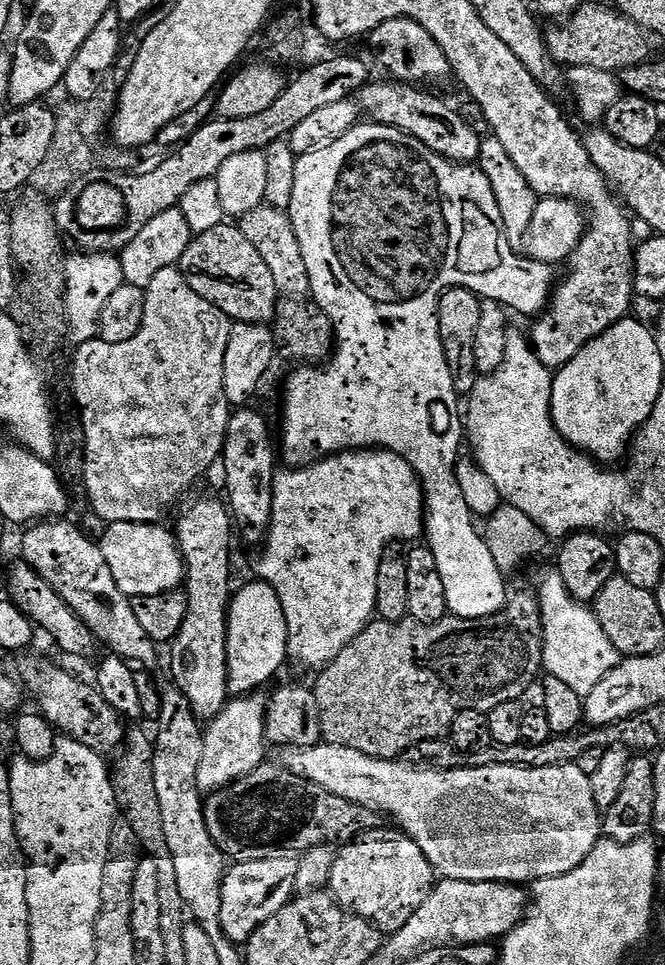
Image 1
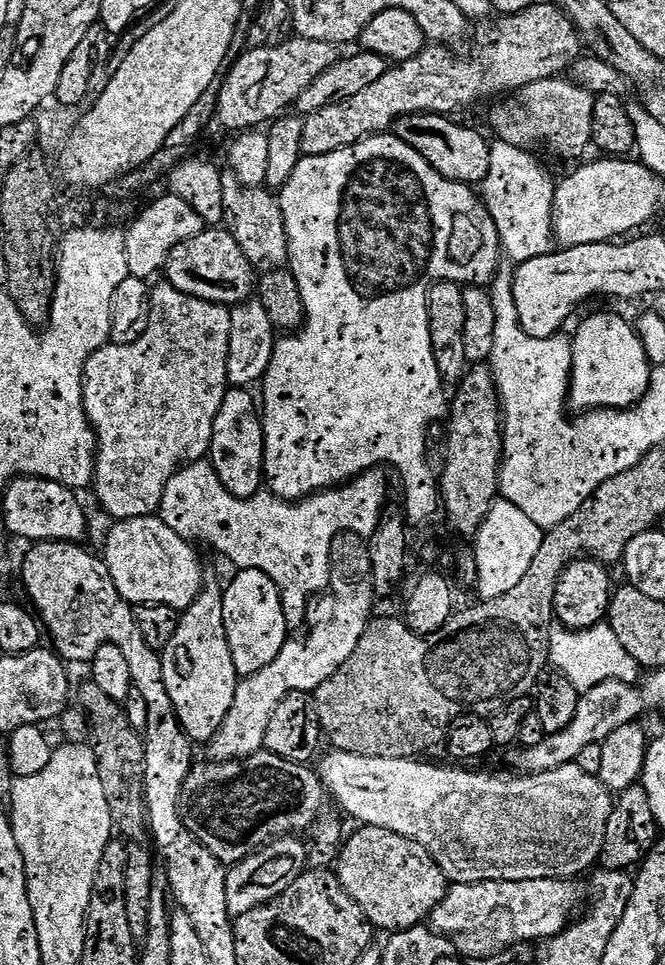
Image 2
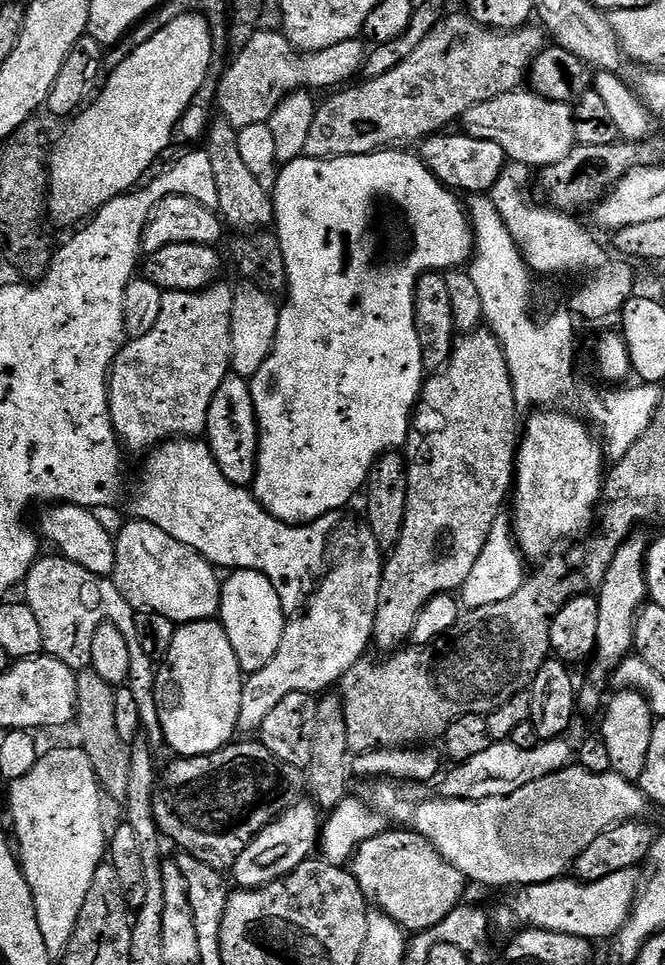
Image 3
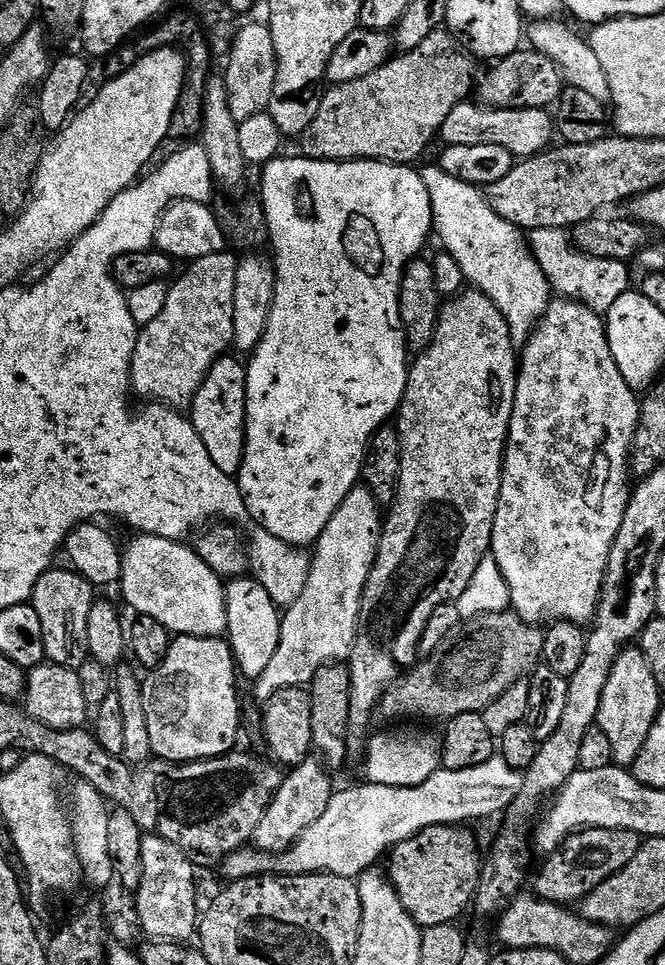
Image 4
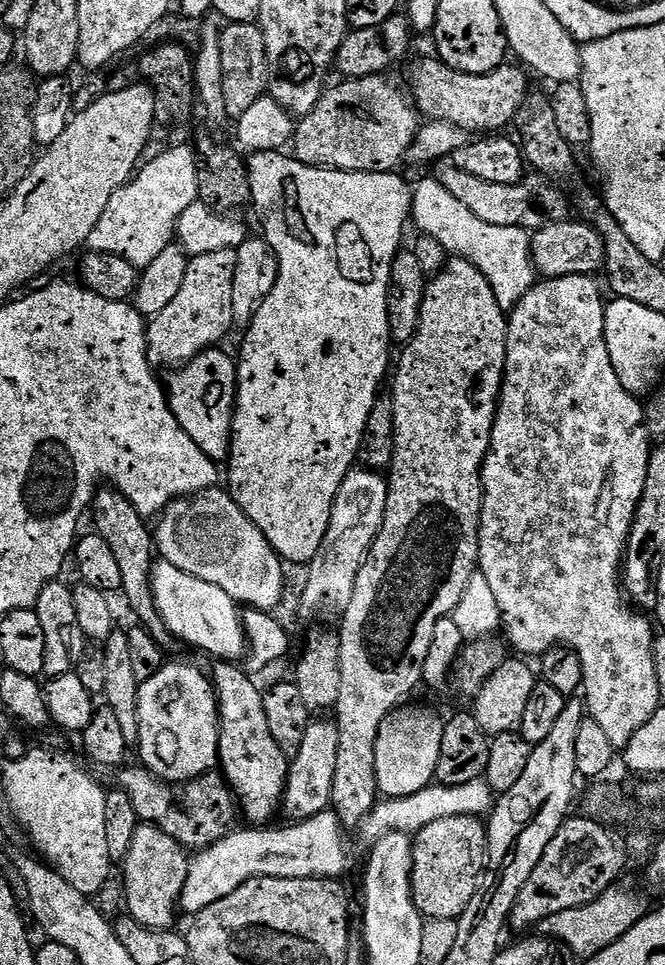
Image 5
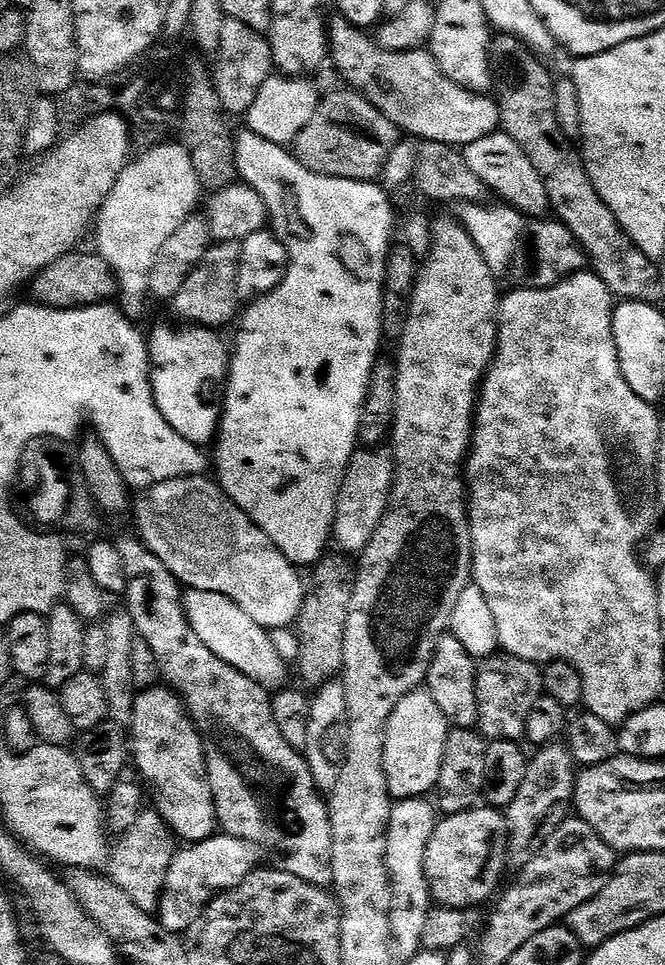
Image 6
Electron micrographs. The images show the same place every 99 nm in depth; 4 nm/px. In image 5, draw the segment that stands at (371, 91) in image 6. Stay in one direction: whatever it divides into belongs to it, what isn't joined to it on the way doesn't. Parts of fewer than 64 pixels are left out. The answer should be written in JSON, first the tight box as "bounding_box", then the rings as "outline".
{"bounding_box":[410,58,529,134],"outline":[[[439,58],[420,60],[412,68],[410,96],[421,117],[428,120],[449,120],[469,134],[496,134],[513,123],[520,107],[528,100],[529,73],[523,67],[505,62],[490,74],[466,74],[454,70]]]}

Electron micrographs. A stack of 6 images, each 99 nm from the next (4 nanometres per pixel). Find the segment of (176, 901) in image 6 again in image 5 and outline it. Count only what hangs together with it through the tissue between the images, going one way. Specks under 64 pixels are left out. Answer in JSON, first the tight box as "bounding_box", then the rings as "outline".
{"bounding_box":[180,811,348,914],"outline":[[[335,811],[319,812],[309,820],[285,823],[285,828],[273,826],[244,826],[233,830],[226,838],[214,842],[208,848],[201,848],[191,857],[186,874],[186,886],[182,886],[180,908],[195,914],[206,910],[206,906],[214,906],[218,898],[226,898],[226,894],[234,894],[238,886],[250,882],[254,878],[340,878],[348,868],[348,852],[344,849],[344,840],[340,837],[342,821]]]}

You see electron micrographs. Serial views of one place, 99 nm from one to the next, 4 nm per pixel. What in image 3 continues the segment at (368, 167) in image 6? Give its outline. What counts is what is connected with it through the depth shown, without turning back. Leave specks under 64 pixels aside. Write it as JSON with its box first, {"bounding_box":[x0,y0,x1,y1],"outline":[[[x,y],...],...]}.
{"bounding_box":[304,14,546,160],"outline":[[[461,14],[461,16],[445,15],[438,22],[438,26],[434,26],[434,30],[430,30],[430,34],[422,42],[422,46],[418,46],[418,50],[414,50],[414,54],[410,54],[410,58],[406,58],[406,62],[394,66],[394,70],[390,70],[390,74],[382,74],[373,80],[365,79],[363,81],[364,84],[360,84],[361,82],[353,83],[351,86],[329,95],[332,97],[325,104],[323,101],[316,109],[314,126],[310,126],[310,138],[306,138],[304,156],[310,160],[333,160],[334,158],[342,158],[343,156],[357,156],[358,154],[370,154],[371,152],[382,152],[385,150],[404,150],[412,146],[408,144],[416,146],[427,140],[429,136],[443,133],[447,129],[444,127],[447,124],[454,123],[455,120],[457,123],[466,114],[466,110],[470,110],[470,106],[478,106],[478,102],[490,102],[490,98],[498,98],[498,94],[517,91],[523,85],[520,84],[523,80],[525,83],[531,66],[536,61],[536,55],[546,47],[546,41],[544,41],[544,39],[546,40],[546,33],[543,27],[532,27],[525,26],[515,30],[497,30],[494,28],[485,28],[484,25],[479,24],[477,20],[473,20],[467,14]]]}

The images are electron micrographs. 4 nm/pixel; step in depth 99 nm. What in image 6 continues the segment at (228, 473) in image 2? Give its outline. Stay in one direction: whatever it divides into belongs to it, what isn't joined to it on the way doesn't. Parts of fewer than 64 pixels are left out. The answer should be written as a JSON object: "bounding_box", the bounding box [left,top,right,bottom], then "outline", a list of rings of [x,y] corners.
{"bounding_box":[147,324,230,446],"outline":[[[160,324],[151,333],[147,333],[148,367],[152,378],[152,393],[158,410],[162,410],[162,418],[186,438],[186,442],[201,446],[211,445],[220,430],[220,416],[224,412],[224,392],[228,389],[228,366],[230,348],[224,345],[219,331],[203,326],[180,326],[171,328],[168,324]]]}

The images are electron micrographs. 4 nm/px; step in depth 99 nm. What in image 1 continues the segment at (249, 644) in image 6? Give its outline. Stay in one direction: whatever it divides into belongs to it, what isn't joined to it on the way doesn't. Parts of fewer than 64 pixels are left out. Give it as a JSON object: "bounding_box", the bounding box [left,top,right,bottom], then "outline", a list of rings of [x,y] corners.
{"bounding_box":[98,522,185,598],"outline":[[[114,522],[105,527],[104,537],[98,543],[118,590],[129,598],[146,594],[166,594],[177,591],[185,583],[184,556],[176,537],[164,529],[163,523],[139,524],[138,522]]]}

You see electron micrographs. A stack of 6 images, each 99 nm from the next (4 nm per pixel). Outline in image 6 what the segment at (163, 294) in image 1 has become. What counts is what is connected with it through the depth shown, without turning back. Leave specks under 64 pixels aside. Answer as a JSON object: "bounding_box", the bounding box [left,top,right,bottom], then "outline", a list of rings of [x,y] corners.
{"bounding_box":[170,242,240,330],"outline":[[[216,242],[213,243],[212,247],[208,249],[206,255],[202,258],[202,262],[198,262],[198,266],[195,270],[192,271],[191,274],[186,278],[185,284],[182,285],[182,290],[178,290],[178,294],[176,295],[176,299],[171,301],[170,308],[173,308],[174,311],[177,312],[178,315],[181,316],[181,321],[187,322],[192,326],[203,326],[205,328],[211,328],[213,330],[223,329],[223,324],[228,324],[237,319],[238,316],[238,308],[236,312],[236,304],[238,305],[238,297],[236,294],[236,287],[238,286],[238,262],[240,261],[240,246],[239,243],[236,242]]]}

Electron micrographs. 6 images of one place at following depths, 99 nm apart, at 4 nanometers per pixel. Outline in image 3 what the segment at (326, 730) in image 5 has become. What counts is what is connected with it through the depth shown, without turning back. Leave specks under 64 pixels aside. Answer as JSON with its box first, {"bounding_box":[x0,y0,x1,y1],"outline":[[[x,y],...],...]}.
{"bounding_box":[230,798,322,888],"outline":[[[302,798],[294,806],[287,808],[278,819],[272,820],[270,826],[263,828],[254,842],[250,842],[250,846],[246,846],[242,854],[238,854],[230,869],[230,876],[236,879],[235,887],[261,888],[290,874],[303,860],[309,859],[317,851],[318,837],[322,831],[321,817],[316,815],[318,809],[315,803],[311,799]]]}

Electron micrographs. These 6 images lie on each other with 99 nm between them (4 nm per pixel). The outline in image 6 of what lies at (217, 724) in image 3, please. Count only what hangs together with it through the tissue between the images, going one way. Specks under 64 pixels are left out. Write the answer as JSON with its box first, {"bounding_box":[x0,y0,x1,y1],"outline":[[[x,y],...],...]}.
{"bounding_box":[130,686,218,844],"outline":[[[157,686],[155,688],[145,688],[137,695],[134,702],[134,718],[130,725],[130,752],[134,757],[134,768],[138,773],[141,781],[150,789],[150,800],[154,803],[155,811],[159,812],[160,817],[168,823],[168,827],[181,841],[188,844],[197,844],[203,840],[209,840],[212,836],[217,835],[218,825],[216,822],[216,807],[214,806],[214,798],[210,790],[210,782],[208,781],[208,758],[204,751],[204,743],[200,737],[200,731],[196,729],[196,724],[188,714],[187,708],[184,707],[184,701],[167,686]]]}

